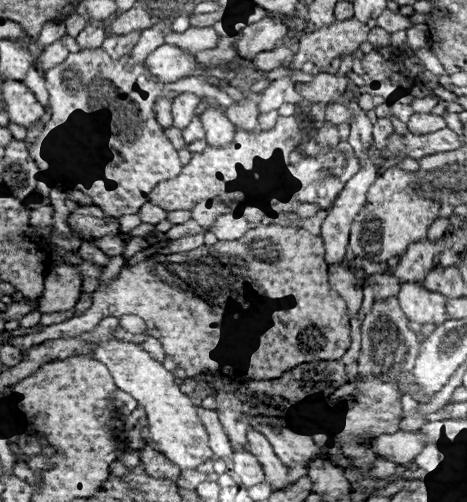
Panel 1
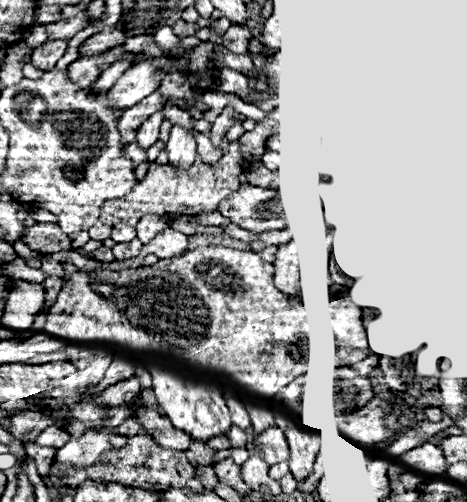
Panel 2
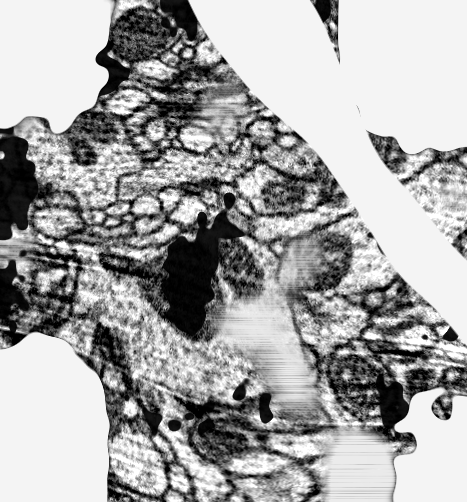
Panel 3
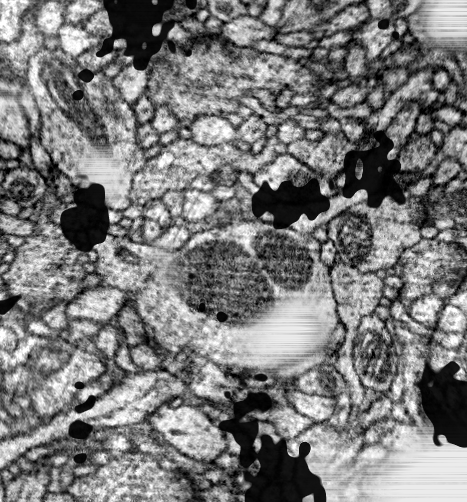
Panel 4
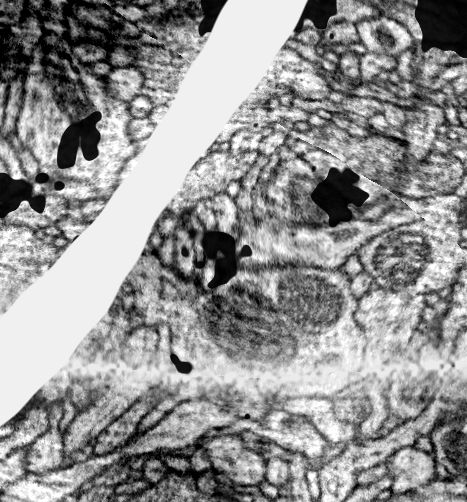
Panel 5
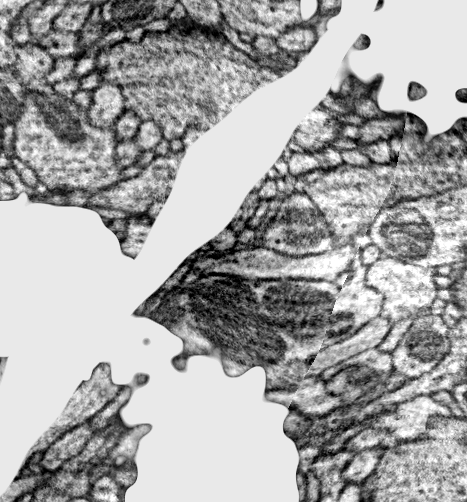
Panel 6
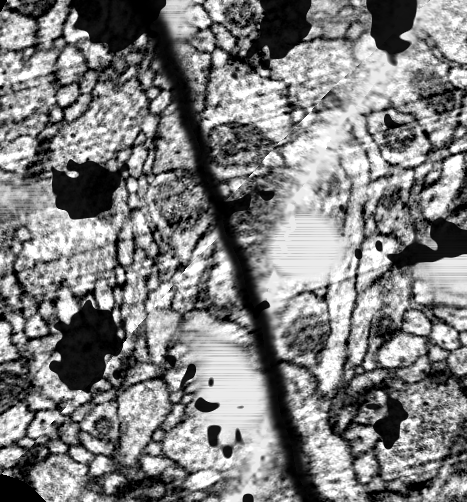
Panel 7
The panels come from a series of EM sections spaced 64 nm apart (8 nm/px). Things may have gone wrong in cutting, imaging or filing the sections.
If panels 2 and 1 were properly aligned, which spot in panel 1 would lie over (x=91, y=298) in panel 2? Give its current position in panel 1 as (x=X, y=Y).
(x=142, y=278)

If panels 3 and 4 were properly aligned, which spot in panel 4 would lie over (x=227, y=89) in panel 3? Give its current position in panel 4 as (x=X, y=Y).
(x=256, y=78)

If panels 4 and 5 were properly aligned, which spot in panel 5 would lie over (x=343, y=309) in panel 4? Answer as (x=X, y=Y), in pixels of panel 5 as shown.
(x=371, y=341)

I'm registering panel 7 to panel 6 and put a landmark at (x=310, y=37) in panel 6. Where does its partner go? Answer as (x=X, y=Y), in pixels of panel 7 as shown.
(x=78, y=50)

